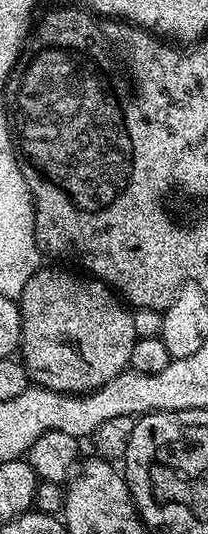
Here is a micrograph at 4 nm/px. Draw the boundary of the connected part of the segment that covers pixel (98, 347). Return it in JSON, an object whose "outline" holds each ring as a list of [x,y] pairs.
{"outline":[[[33,270],[18,300],[18,355],[24,371],[35,386],[67,395],[85,395],[129,370],[130,353],[134,353],[138,338],[132,311],[121,302],[116,292],[95,277],[79,274]]]}

